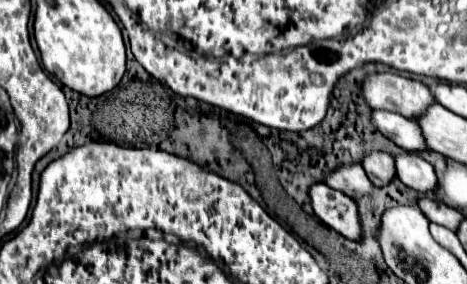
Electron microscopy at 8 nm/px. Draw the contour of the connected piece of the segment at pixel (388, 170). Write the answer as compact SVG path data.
M374 151L374 153L364 155L362 167L364 167L368 179L370 179L374 185L386 185L386 181L396 175L394 157L388 155L388 153L376 153L376 151Z

